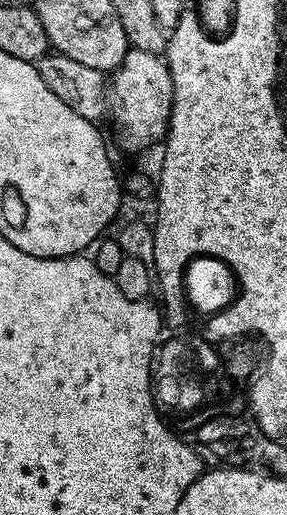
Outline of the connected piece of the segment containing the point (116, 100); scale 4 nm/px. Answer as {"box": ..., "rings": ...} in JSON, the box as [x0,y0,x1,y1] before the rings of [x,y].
{"box":[110,48,172,152],"rings":[[[132,48],[110,76],[110,116],[116,119],[116,136],[128,152],[140,152],[165,139],[172,113],[172,79],[167,63],[157,53]]]}

